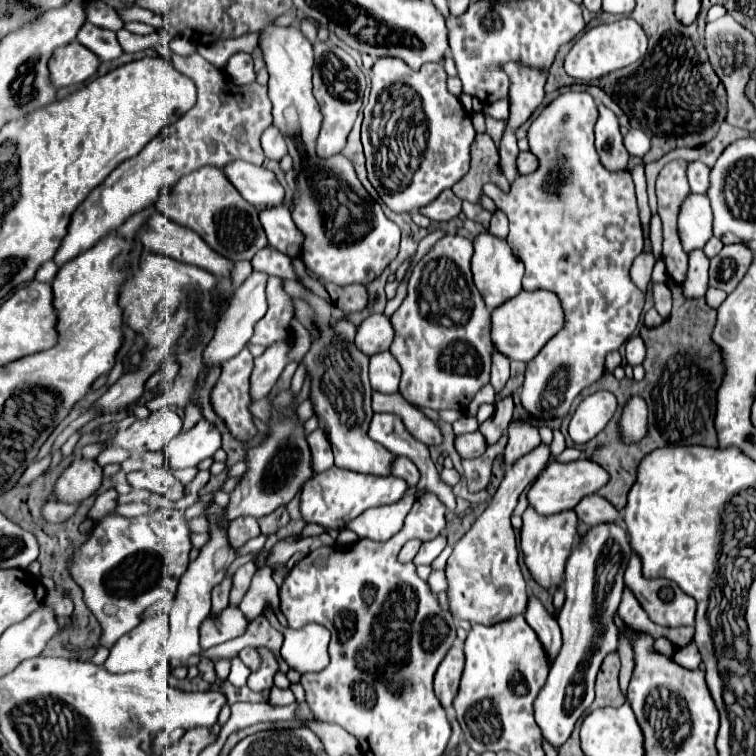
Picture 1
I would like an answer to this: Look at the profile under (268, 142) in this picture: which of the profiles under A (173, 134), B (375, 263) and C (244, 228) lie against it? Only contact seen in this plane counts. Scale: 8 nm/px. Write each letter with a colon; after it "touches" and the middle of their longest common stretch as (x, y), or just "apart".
A: touches (260, 142)
B: touches (282, 136)
C: apart

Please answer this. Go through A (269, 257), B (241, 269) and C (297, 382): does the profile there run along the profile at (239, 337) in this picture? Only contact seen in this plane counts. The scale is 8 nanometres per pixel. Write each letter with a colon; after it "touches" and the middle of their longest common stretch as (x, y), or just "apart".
A: touches (261, 271)
B: touches (244, 281)
C: apart

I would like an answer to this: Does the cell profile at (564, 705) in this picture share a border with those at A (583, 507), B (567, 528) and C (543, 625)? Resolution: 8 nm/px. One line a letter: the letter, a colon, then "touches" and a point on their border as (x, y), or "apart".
A: touches (604, 521)
B: touches (566, 561)
C: touches (561, 639)

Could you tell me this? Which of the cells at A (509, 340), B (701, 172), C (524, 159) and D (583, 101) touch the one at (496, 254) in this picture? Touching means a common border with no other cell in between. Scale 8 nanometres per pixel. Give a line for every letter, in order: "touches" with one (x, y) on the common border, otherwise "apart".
A: touches (507, 300)
B: apart
C: apart
D: touches (519, 259)

